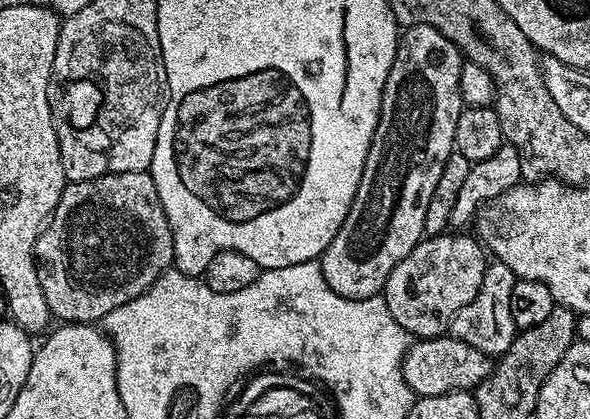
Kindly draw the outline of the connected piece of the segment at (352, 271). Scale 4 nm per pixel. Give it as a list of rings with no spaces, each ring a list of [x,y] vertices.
[[[428,25],[410,26],[400,36],[395,62],[381,99],[377,131],[373,131],[361,183],[357,183],[357,195],[353,195],[345,223],[341,223],[319,261],[325,283],[329,283],[337,295],[374,297],[382,294],[383,284],[389,279],[393,267],[397,267],[397,263],[401,263],[401,259],[405,259],[405,255],[423,240],[425,211],[429,211],[429,199],[433,199],[437,179],[441,179],[441,171],[454,150],[457,119],[465,108],[459,94],[459,76],[464,60],[456,45],[445,39],[441,31]]]

